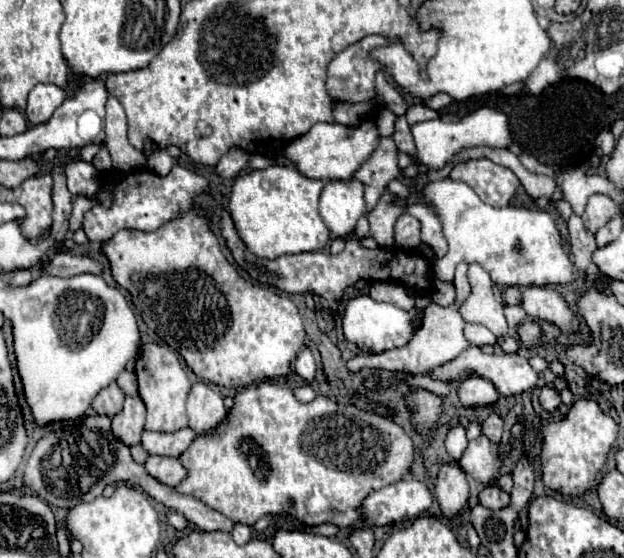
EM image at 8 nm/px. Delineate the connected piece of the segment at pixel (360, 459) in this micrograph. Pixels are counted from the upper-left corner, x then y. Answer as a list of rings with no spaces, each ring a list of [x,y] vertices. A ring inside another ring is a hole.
[[[269,382],[251,384],[235,394],[235,406],[213,432],[197,436],[187,452],[181,454],[181,462],[189,468],[189,476],[177,486],[183,494],[193,494],[209,508],[221,512],[233,522],[255,524],[261,516],[291,516],[301,524],[319,526],[323,522],[339,528],[351,528],[363,520],[363,500],[387,486],[403,480],[413,464],[413,442],[407,432],[391,418],[375,412],[365,412],[353,404],[339,404],[327,396],[317,396],[313,402],[301,404],[287,386]],[[317,486],[329,498],[329,510],[321,514],[309,514],[305,498]]]

